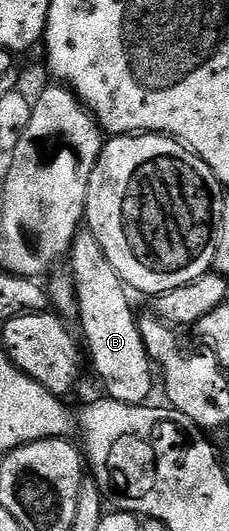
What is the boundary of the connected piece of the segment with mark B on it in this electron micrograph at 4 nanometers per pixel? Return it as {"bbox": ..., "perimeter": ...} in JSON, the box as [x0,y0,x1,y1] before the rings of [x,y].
{"bbox":[68,231,156,405],"perimeter":[[[80,231],[74,237],[68,254],[69,265],[68,273],[74,279],[74,290],[78,296],[76,321],[77,324],[82,324],[80,337],[84,342],[89,364],[90,361],[94,364],[94,369],[106,388],[105,396],[111,401],[129,405],[147,404],[151,400],[150,392],[154,389],[154,381],[156,385],[156,369],[144,347],[144,339],[138,326],[139,314],[134,313],[128,286],[122,282],[108,255],[104,255],[100,239],[96,239],[92,232]]]}

